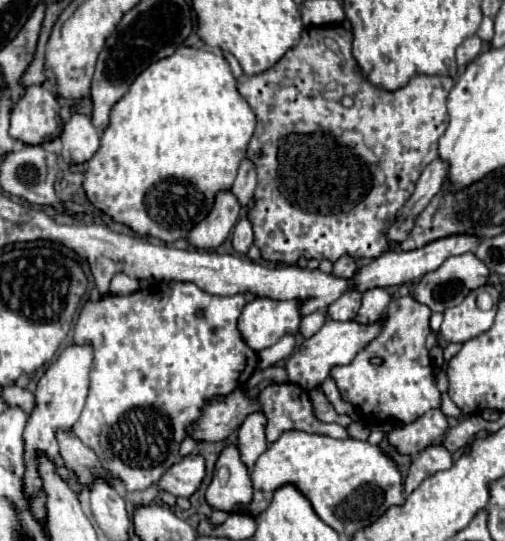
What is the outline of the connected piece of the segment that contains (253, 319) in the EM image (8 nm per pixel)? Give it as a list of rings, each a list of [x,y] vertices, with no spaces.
[[[266,297],[246,303],[238,319],[238,331],[244,343],[256,353],[274,345],[286,333],[298,333],[298,325],[298,301],[274,301]]]

